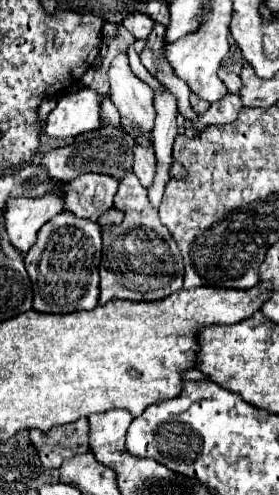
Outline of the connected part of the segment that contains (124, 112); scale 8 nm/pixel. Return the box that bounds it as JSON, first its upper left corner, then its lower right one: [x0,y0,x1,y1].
[109,54,155,142]

